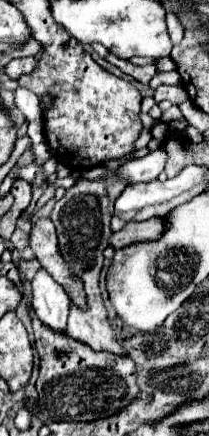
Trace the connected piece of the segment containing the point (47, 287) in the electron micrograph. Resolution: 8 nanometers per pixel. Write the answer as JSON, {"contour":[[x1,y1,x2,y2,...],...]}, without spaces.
{"contour":[[40,269,32,279,34,289,34,313,36,317,52,331,66,333,66,319,70,313,70,299,66,299,66,291,54,283,54,279]]}

